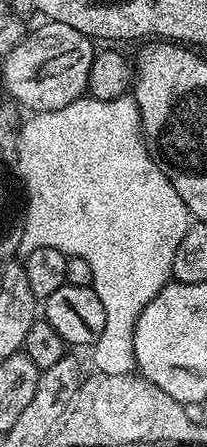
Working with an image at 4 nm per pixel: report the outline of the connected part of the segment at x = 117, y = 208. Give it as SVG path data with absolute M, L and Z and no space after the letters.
M82 96L75 99L71 104L67 104L65 108L55 108L54 110L42 110L29 116L22 126L16 131L16 135L21 138L21 170L25 170L25 178L29 178L29 198L27 199L27 205L23 210L23 219L25 218L25 224L20 227L19 232L25 235L25 244L19 248L22 255L35 252L35 248L59 248L59 252L63 252L69 258L78 258L79 260L87 260L87 265L91 267L91 276L93 277L93 290L99 296L99 301L103 304L103 313L107 316L107 324L103 328L103 336L99 336L99 340L91 348L91 354L93 354L93 362L95 365L96 373L99 374L127 374L134 369L135 363L133 361L133 337L135 336L135 324L139 320L139 316L143 312L143 308L147 308L147 304L151 304L151 300L157 295L161 289L167 285L170 281L173 273L173 261L175 260L175 252L179 248L179 244L183 244L183 236L187 236L189 227L191 225L191 215L187 204L183 204L183 196L179 196L179 192L175 192L175 188L171 184L171 180L161 170L161 167L153 161L153 157L149 154L148 148L145 147L145 138L141 134L141 117L139 116L139 108L137 103L133 101L132 97L124 96L116 98L115 100L95 100L88 96Z

